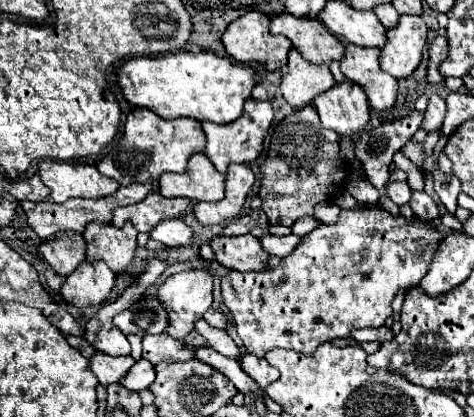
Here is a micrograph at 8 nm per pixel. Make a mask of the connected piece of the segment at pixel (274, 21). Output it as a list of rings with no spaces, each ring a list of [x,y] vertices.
[[[277,14],[271,16],[269,24],[271,34],[285,34],[301,54],[305,54],[311,62],[325,62],[331,64],[333,60],[341,60],[343,42],[333,38],[321,22],[311,20],[307,16],[293,16],[293,14]]]

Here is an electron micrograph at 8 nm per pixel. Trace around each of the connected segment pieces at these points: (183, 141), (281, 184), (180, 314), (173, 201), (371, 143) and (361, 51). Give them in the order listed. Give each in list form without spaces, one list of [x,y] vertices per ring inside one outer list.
[[[133,108],[125,120],[123,136],[115,148],[109,148],[101,160],[97,160],[97,170],[109,178],[115,178],[119,184],[143,182],[157,188],[157,180],[163,172],[181,172],[185,170],[185,162],[189,154],[203,152],[205,134],[201,130],[201,122],[193,122],[193,118],[175,118],[163,120],[157,118],[151,110]]]
[[[313,106],[295,110],[275,126],[267,156],[259,170],[259,198],[263,200],[261,210],[267,214],[273,226],[293,226],[297,218],[305,214],[311,216],[313,206],[331,200],[343,180],[349,176],[347,166],[343,160],[339,160],[339,134],[321,126]]]
[[[207,268],[183,270],[179,274],[173,274],[159,286],[157,298],[169,316],[165,334],[169,334],[175,340],[183,340],[193,330],[195,320],[201,318],[213,304],[213,274]]]
[[[153,192],[147,194],[143,202],[125,208],[115,208],[113,224],[123,226],[125,222],[131,222],[137,232],[151,232],[153,226],[157,226],[157,222],[161,222],[163,218],[183,216],[189,204],[189,198],[163,198],[159,192]]]
[[[409,112],[407,116],[403,116],[399,120],[385,122],[385,124],[379,124],[379,126],[369,126],[363,132],[359,132],[357,138],[355,138],[355,158],[361,162],[361,166],[367,174],[367,180],[377,188],[379,204],[385,210],[389,210],[389,214],[399,214],[399,206],[393,204],[391,198],[387,198],[387,190],[385,190],[385,184],[389,182],[389,164],[393,160],[393,154],[397,150],[401,150],[407,144],[407,140],[419,130],[421,118],[423,118],[421,112]]]
[[[345,44],[345,56],[341,60],[341,72],[357,82],[375,110],[387,110],[397,98],[397,80],[385,74],[379,66],[379,48],[363,48],[357,44]]]

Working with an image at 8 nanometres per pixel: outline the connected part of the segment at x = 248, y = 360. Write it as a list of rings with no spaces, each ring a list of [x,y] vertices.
[[[245,354],[241,360],[241,368],[265,390],[271,382],[279,378],[279,370],[269,366],[265,358],[257,358],[255,354]]]

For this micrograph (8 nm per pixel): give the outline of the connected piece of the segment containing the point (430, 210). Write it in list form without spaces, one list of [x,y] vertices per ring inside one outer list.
[[[413,190],[413,196],[409,200],[409,206],[415,212],[415,216],[421,218],[421,220],[425,220],[425,222],[435,222],[439,218],[439,206],[425,192]]]

